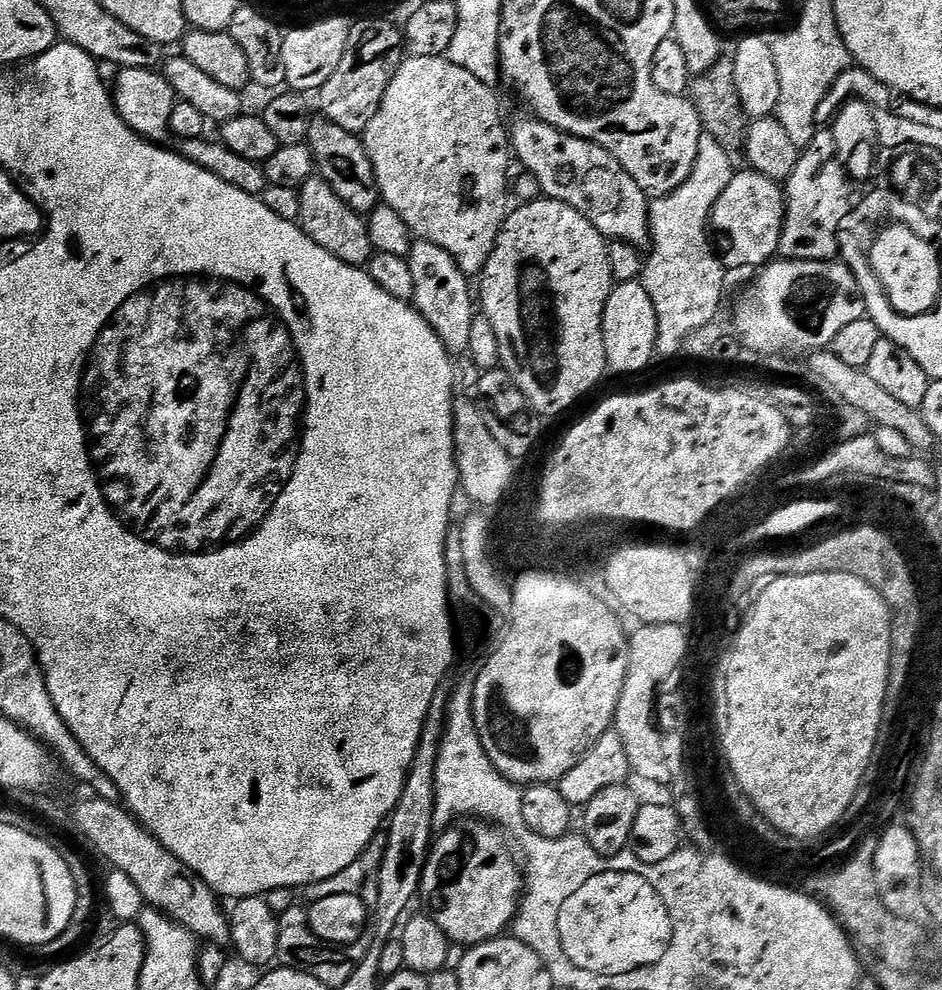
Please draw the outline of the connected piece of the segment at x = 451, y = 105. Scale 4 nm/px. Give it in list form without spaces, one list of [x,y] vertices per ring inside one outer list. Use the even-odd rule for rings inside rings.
[[[447,55],[435,56],[434,58],[408,56],[401,63],[400,69],[392,75],[390,86],[386,86],[386,94],[378,106],[378,114],[374,114],[374,118],[370,118],[370,126],[362,134],[365,149],[376,175],[379,199],[394,210],[398,210],[402,222],[406,222],[409,230],[419,239],[434,242],[434,246],[442,246],[442,250],[446,250],[446,254],[450,254],[454,258],[454,262],[458,262],[458,266],[469,278],[480,276],[494,250],[496,239],[500,236],[500,230],[504,227],[505,220],[509,219],[510,216],[510,207],[508,208],[510,132],[506,124],[504,128],[504,116],[500,113],[500,100],[492,91],[494,91],[493,85],[478,82],[478,78],[474,78],[474,74],[462,70],[462,66],[454,66],[454,62],[450,62]]]

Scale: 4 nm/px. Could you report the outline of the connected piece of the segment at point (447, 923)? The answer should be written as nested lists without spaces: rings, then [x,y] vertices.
[[[464,818],[445,827],[435,837],[422,874],[418,900],[420,904],[424,903],[423,911],[426,915],[438,922],[438,930],[442,930],[442,934],[446,934],[453,945],[485,944],[487,940],[503,937],[507,933],[504,931],[507,928],[509,931],[510,925],[515,921],[526,880],[522,875],[521,865],[520,868],[516,865],[503,835],[505,833],[499,827],[479,818]]]

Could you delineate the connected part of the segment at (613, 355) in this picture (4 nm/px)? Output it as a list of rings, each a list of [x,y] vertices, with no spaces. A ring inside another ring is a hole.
[[[640,280],[613,287],[606,302],[601,328],[604,331],[607,367],[612,372],[621,372],[624,376],[640,372],[651,362],[652,356],[657,355],[658,314],[654,310],[654,302],[650,302],[650,294],[646,294]]]

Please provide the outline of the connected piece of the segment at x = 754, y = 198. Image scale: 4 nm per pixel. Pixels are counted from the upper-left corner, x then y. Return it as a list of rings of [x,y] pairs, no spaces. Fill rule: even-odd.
[[[745,170],[733,175],[730,186],[722,190],[722,198],[714,206],[710,224],[728,239],[728,253],[723,253],[722,260],[728,268],[759,269],[769,263],[779,253],[779,240],[782,238],[785,215],[785,189],[777,181],[766,178],[760,172]]]

